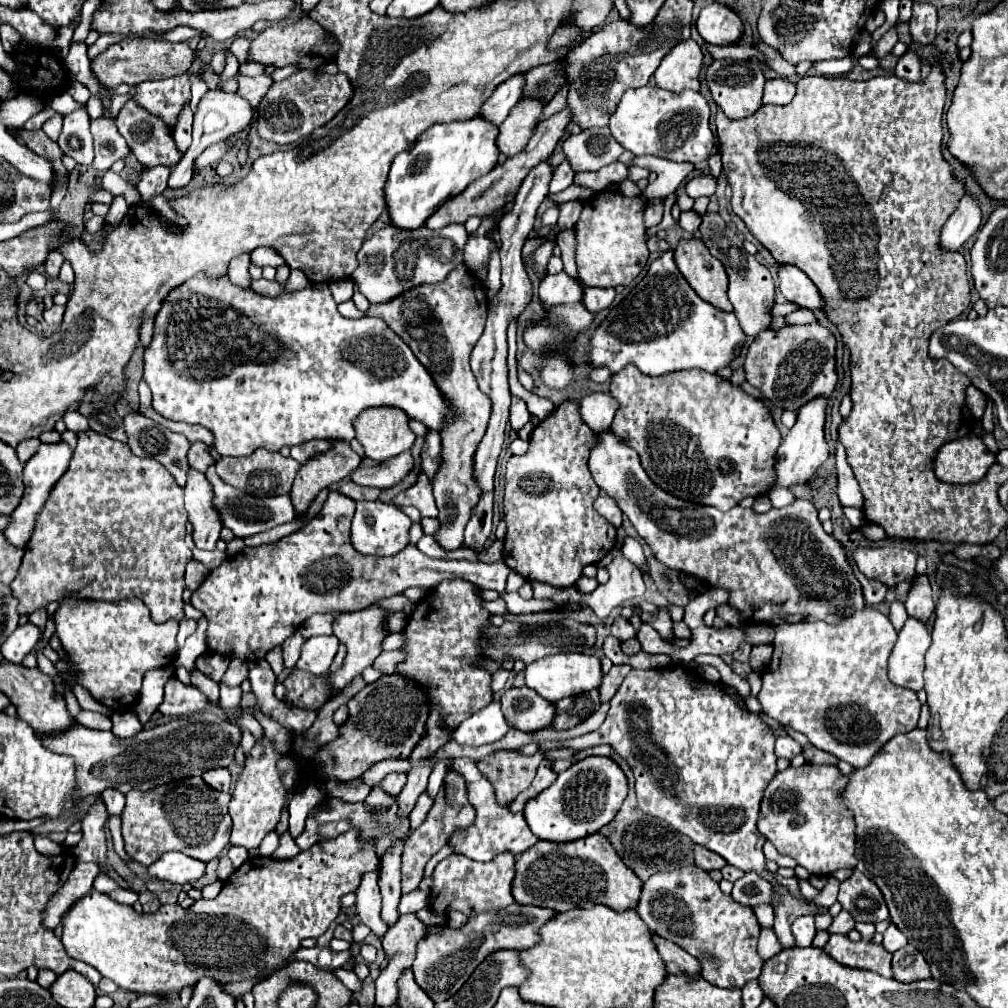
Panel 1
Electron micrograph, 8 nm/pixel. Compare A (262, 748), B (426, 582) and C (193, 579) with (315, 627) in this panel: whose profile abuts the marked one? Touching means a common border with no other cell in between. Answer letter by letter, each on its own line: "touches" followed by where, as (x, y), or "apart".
A: apart
B: touches (319, 613)
C: apart

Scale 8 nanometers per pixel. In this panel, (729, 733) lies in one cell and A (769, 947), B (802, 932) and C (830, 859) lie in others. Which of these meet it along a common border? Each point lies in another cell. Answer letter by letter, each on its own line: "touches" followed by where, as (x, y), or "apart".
A: touches (777, 938)
B: touches (793, 923)
C: touches (759, 807)

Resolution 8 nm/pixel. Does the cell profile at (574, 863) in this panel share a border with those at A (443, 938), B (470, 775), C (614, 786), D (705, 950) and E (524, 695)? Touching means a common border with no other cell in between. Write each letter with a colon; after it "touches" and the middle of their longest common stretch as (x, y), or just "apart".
A: touches (537, 906)
B: touches (527, 849)
C: touches (569, 841)
D: touches (639, 895)
E: apart

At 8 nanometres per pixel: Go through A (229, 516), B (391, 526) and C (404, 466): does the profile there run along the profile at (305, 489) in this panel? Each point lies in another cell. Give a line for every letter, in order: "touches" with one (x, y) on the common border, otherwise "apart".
A: touches (292, 505)
B: apart
C: touches (356, 468)

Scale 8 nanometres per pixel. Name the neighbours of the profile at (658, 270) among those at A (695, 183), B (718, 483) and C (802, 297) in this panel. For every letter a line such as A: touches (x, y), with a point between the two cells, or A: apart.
A: apart
B: touches (662, 374)
C: apart

